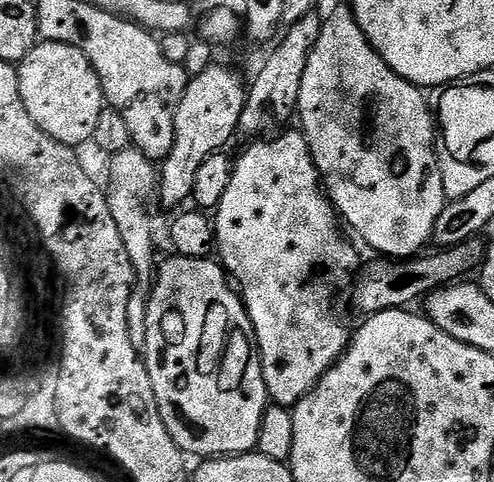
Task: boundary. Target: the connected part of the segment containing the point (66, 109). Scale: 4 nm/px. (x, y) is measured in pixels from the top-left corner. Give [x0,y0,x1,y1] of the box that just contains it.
[16,40,106,147]

